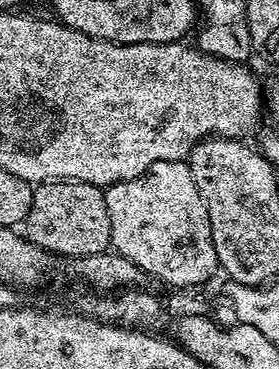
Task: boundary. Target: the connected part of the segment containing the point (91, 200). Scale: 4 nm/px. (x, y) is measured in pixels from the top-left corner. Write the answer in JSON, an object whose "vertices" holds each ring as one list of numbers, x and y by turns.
{"vertices":[[82,181,40,182,33,191,31,211,25,216,23,233,46,253,56,253,61,259,106,252,113,240,105,189]]}

